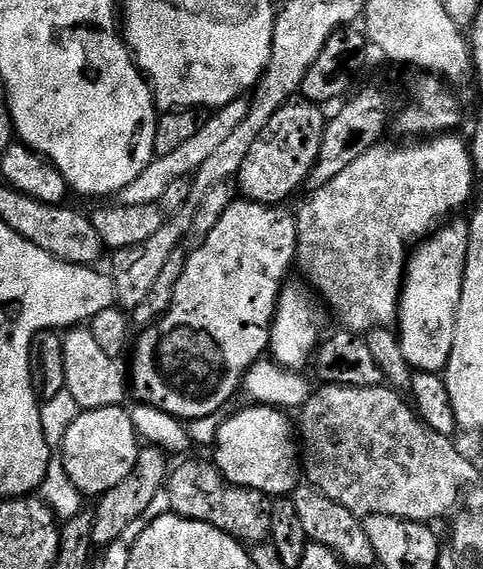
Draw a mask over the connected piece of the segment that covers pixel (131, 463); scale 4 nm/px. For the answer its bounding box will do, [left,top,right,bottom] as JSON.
[59,405,143,496]

